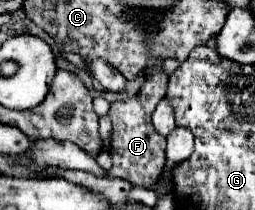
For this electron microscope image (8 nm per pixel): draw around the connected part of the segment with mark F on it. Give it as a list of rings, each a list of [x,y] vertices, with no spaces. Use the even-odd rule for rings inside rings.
[[[158,69],[148,73],[140,91],[124,101],[116,101],[110,107],[112,117],[112,169],[108,171],[110,177],[118,177],[130,181],[138,187],[152,187],[164,171],[166,165],[166,137],[162,137],[152,125],[152,113],[160,99],[164,99],[168,89],[168,73],[166,69]]]

